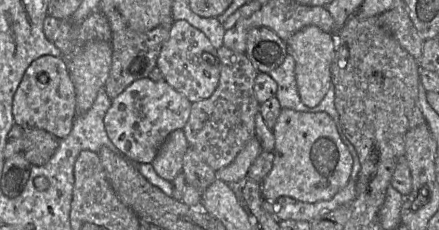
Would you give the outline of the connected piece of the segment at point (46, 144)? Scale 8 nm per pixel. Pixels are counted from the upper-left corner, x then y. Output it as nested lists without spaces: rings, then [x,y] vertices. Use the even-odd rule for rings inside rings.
[[[23,127],[21,154],[33,166],[43,166],[57,150],[60,139],[39,128]]]

